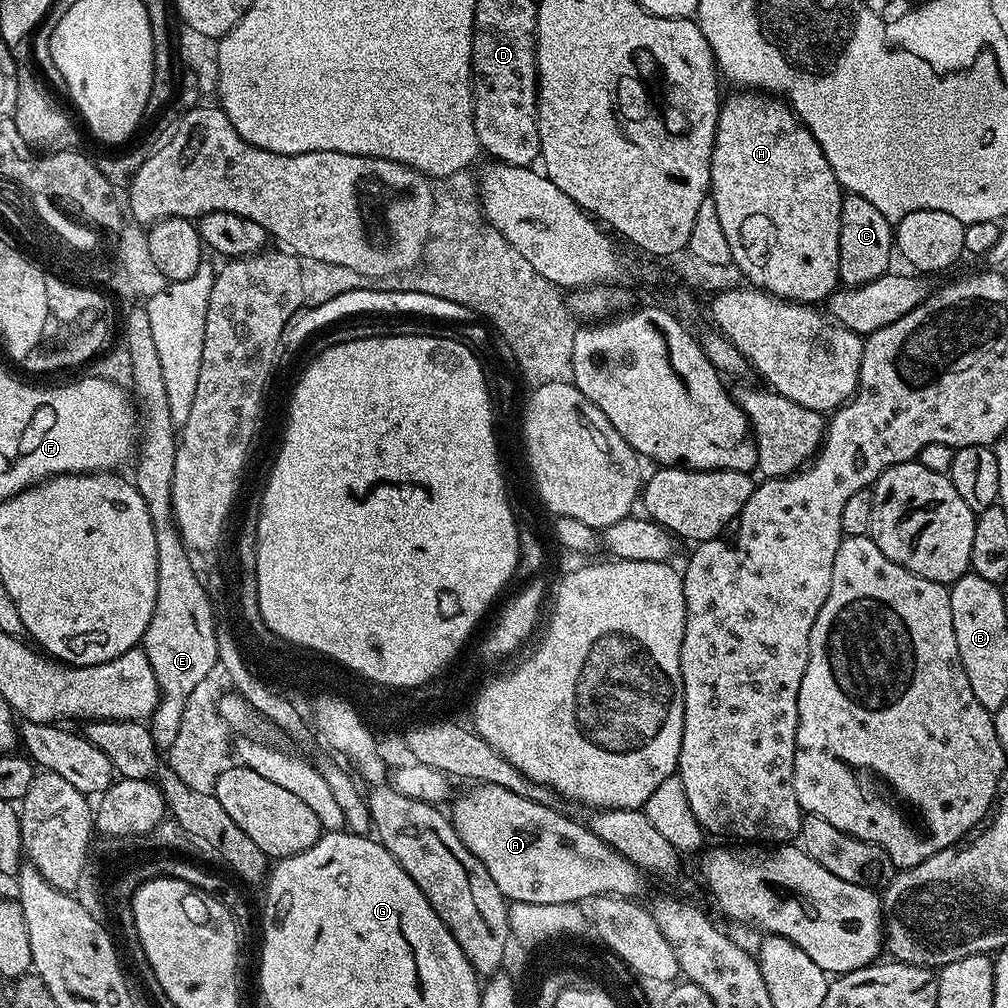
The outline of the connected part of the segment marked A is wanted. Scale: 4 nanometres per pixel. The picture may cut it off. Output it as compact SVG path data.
M477 783L469 788L472 788L469 792L462 793L460 797L457 795L451 801L450 819L458 838L462 838L470 854L474 854L478 862L490 870L490 878L494 878L494 886L498 886L505 900L518 903L580 904L594 896L639 897L641 870L610 845L604 844L603 839L592 833L584 822L571 820L556 808L540 805L502 786Z

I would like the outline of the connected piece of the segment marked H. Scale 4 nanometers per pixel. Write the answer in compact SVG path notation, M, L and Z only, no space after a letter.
M736 90L720 106L712 147L710 197L717 207L722 232L729 243L731 263L751 287L790 300L819 305L840 284L838 234L845 193L840 187L822 146L783 99L760 90Z

